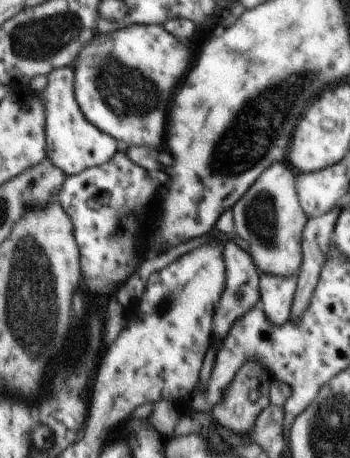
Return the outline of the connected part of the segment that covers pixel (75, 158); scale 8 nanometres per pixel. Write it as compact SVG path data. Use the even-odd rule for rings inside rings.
M65 66L48 73L48 85L41 92L45 112L45 155L66 176L107 163L121 147L110 135L91 125L81 113L73 93L73 69Z

